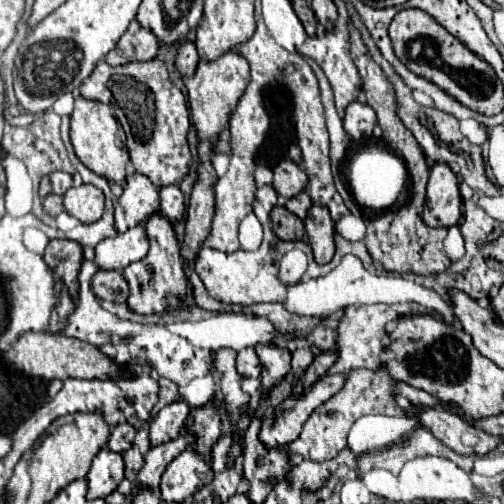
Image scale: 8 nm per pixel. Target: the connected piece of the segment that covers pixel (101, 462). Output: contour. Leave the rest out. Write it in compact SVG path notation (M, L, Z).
M103 448L93 464L91 470L87 474L87 500L95 500L95 498L107 498L117 484L125 478L123 476L123 458L117 452L111 452L107 448Z

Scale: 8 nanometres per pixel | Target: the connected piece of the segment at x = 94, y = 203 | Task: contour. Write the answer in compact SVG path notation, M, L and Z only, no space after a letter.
M91 184L71 186L63 196L65 210L71 216L75 216L79 222L87 222L87 224L97 222L101 218L103 202L105 202L103 192Z

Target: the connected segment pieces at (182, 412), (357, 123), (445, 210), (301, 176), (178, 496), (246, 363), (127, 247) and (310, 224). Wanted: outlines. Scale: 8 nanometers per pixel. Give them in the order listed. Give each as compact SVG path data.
M181 396L175 402L167 404L155 416L155 420L149 426L151 446L157 446L157 444L161 444L165 440L171 440L173 436L177 436L183 430L187 416L189 416L189 406L187 406L187 402Z
M351 102L345 110L343 126L345 126L345 132L355 142L361 142L361 140L373 136L373 128L377 126L377 114L367 104Z
M435 164L429 174L423 222L433 228L455 226L461 220L461 204L459 178L447 164Z
M281 160L275 168L273 168L275 180L273 180L273 188L279 196L283 198L293 198L299 192L303 192L309 184L307 174L303 172L303 168L299 168L293 160Z
M187 448L177 456L161 478L161 500L185 502L189 496L197 494L203 486L211 484L213 468L205 456Z
M245 348L237 354L237 372L241 376L251 376L251 378L261 376L261 362L253 348Z
M145 222L129 228L125 234L105 238L95 246L95 264L103 270L119 270L145 258L149 252L149 240Z
M311 206L309 216L305 220L305 230L309 236L309 244L313 248L313 256L317 264L331 262L335 254L335 222L327 208Z

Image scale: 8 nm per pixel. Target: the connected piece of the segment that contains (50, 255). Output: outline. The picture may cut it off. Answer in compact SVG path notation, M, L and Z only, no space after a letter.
M49 240L43 260L67 286L73 302L79 296L79 270L83 264L83 246L73 240Z

